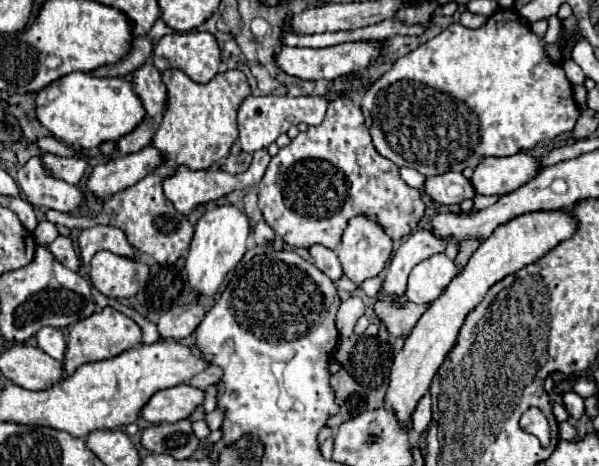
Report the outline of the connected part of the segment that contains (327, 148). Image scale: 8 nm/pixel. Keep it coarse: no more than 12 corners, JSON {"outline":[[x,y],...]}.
{"outline":[[332,100],[258,184],[294,248],[336,248],[360,214],[398,242],[420,190]]}

